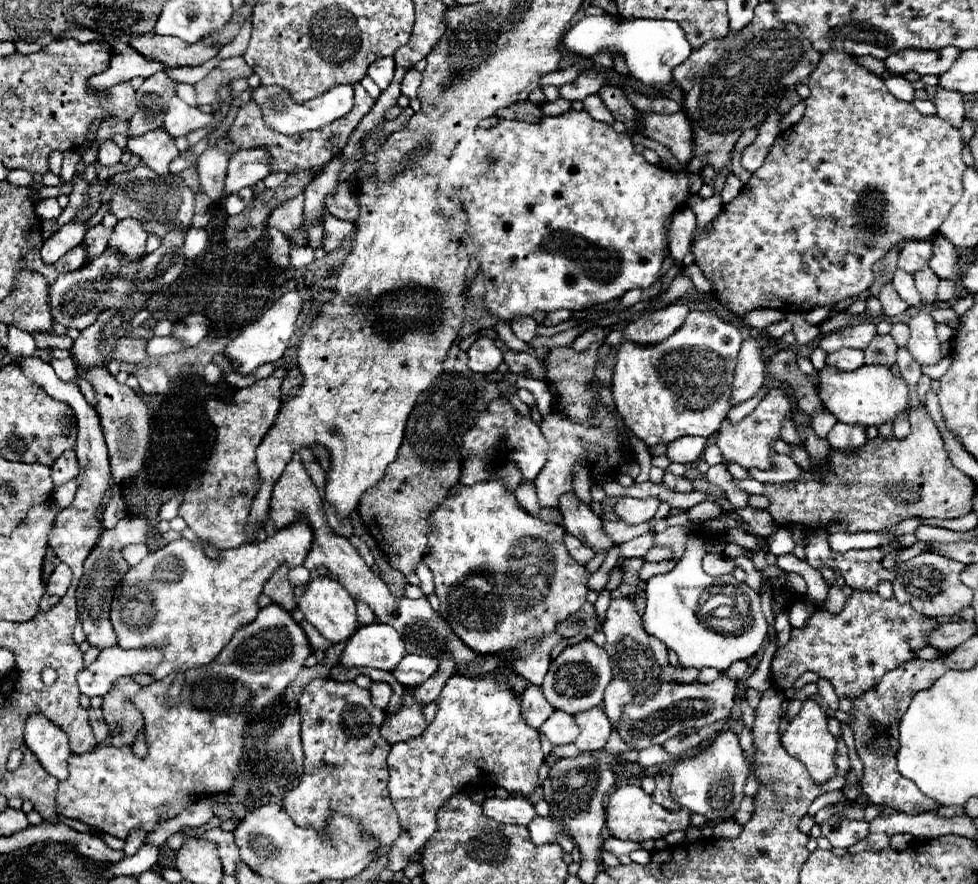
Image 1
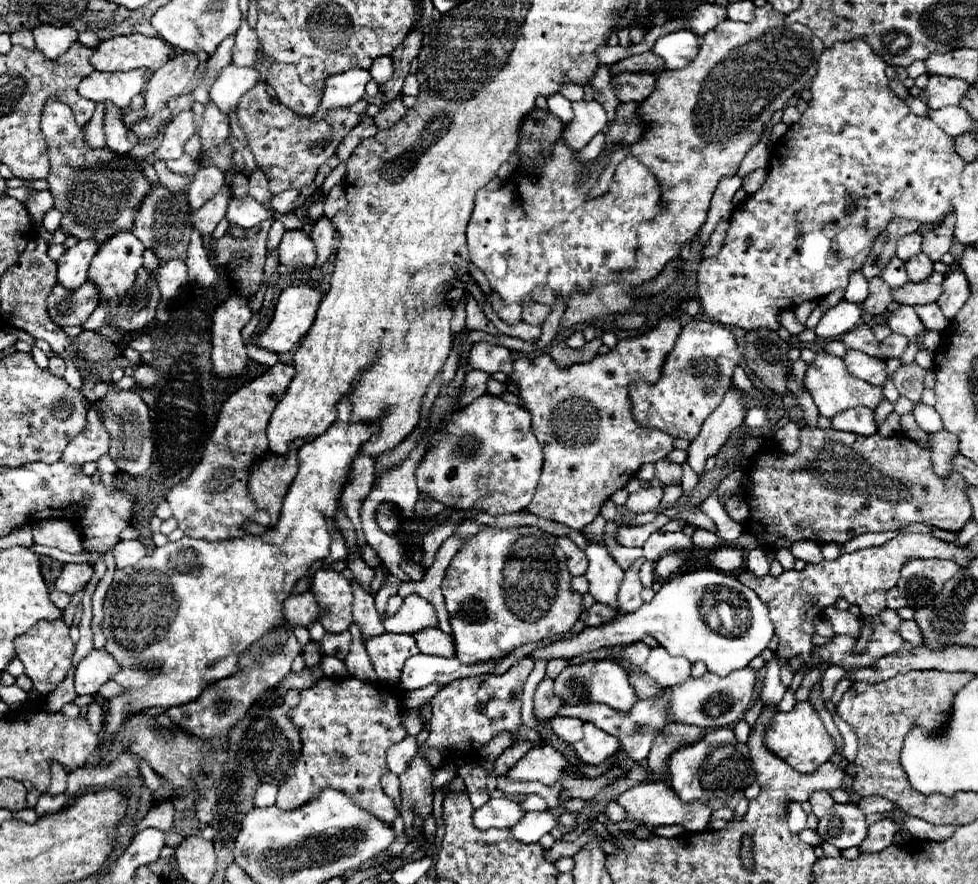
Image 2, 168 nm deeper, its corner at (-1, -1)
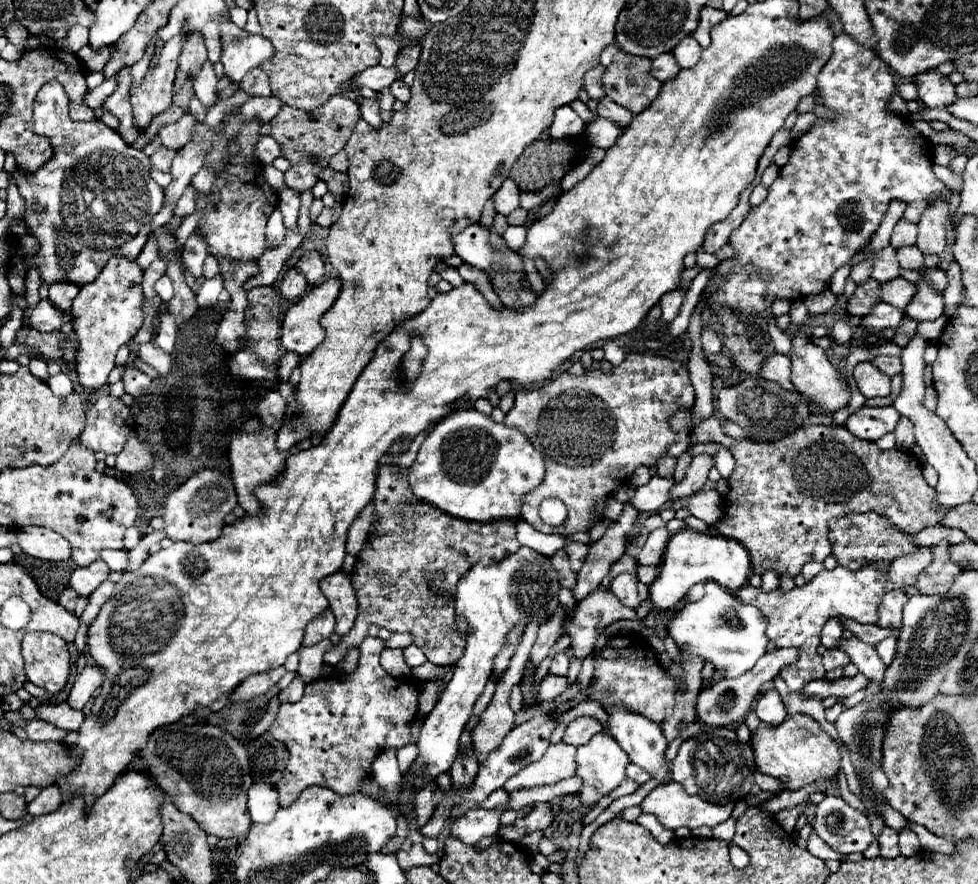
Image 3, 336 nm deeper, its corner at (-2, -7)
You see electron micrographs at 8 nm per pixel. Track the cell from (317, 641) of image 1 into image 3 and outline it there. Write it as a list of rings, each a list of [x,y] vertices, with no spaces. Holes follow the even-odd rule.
[[[384,465],[378,471],[374,521],[352,571],[360,613],[352,631],[326,651],[326,665],[336,665],[352,647],[358,647],[370,625],[386,627],[394,633],[412,633],[418,647],[434,647],[434,653],[424,653],[428,661],[436,665],[456,665],[464,653],[464,637],[456,633],[454,613],[454,595],[460,577],[478,561],[489,566],[522,547],[516,539],[514,521],[474,523],[452,517],[430,503],[422,503],[412,493],[406,475],[408,469],[396,465]]]

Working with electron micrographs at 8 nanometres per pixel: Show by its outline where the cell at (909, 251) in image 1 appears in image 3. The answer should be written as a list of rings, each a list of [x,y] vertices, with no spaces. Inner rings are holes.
[[[900,219],[892,231],[890,245],[896,249],[906,247],[906,245],[916,245],[916,235],[918,235],[918,227],[906,219]]]

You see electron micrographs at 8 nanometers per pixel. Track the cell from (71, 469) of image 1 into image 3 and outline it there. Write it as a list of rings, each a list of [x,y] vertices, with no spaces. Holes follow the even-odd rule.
[[[102,395],[86,413],[86,429],[80,435],[80,443],[94,453],[104,451],[118,455],[134,427],[130,407],[118,397]]]

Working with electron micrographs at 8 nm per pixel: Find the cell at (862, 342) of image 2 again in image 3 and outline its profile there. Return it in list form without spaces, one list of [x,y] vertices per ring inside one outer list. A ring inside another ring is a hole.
[[[880,355],[880,357],[872,359],[872,365],[876,365],[880,371],[884,371],[884,373],[890,375],[890,377],[902,373],[900,357],[894,357],[894,355]]]

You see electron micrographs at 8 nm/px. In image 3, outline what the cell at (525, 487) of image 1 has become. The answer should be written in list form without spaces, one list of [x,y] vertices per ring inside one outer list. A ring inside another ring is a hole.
[[[568,541],[566,547],[564,547],[564,551],[566,551],[568,557],[570,557],[572,571],[578,573],[578,571],[580,571],[580,565],[584,563],[584,557],[586,557],[586,553],[588,553],[588,545],[578,543],[578,541]]]

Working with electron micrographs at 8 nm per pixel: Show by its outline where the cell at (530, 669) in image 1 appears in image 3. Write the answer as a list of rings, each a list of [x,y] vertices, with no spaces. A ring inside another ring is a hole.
[[[566,653],[554,655],[552,663],[550,663],[550,671],[554,675],[566,675],[566,671],[568,671],[568,655]]]

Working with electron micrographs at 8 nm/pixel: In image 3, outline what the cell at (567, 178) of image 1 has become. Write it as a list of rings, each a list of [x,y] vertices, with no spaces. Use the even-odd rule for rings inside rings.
[[[474,223],[466,227],[462,233],[452,237],[454,253],[468,265],[490,273],[492,263],[492,247],[488,243],[488,229],[484,229],[480,223]]]

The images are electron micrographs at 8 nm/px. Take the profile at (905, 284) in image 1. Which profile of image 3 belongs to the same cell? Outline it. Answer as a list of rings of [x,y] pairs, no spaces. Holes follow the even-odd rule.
[[[886,245],[884,249],[876,251],[874,259],[872,259],[872,279],[884,283],[884,281],[890,281],[894,277],[900,275],[900,265],[896,261],[896,251]]]

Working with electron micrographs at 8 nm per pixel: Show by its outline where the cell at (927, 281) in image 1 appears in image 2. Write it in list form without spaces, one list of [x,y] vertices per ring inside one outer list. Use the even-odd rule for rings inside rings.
[[[925,253],[915,255],[915,257],[909,259],[905,265],[907,265],[909,279],[911,279],[913,283],[921,283],[921,281],[925,281],[925,279],[933,273],[933,263],[931,263],[931,259],[927,259]]]

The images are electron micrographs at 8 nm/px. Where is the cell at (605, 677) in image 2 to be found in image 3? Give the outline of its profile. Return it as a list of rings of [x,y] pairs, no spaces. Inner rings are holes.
[[[610,707],[608,709],[608,717],[610,717],[610,735],[620,743],[620,747],[628,753],[630,761],[638,767],[642,767],[646,773],[650,773],[652,779],[656,779],[658,783],[668,783],[670,781],[670,771],[666,767],[666,747],[668,741],[666,737],[660,733],[660,727],[652,721],[648,721],[646,717],[638,715],[638,713],[630,713],[626,709],[616,709]]]

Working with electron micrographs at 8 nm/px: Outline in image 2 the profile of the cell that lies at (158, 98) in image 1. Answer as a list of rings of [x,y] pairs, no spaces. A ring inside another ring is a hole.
[[[181,51],[173,61],[151,75],[151,81],[145,91],[145,115],[151,117],[159,113],[171,97],[177,97],[185,91],[189,81],[195,75],[199,59],[193,53]]]

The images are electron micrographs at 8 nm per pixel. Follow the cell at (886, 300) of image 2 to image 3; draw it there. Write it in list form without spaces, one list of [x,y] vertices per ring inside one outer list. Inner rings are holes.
[[[868,279],[856,287],[854,295],[848,299],[846,311],[848,315],[864,317],[878,301],[880,301],[880,283],[876,279]]]

